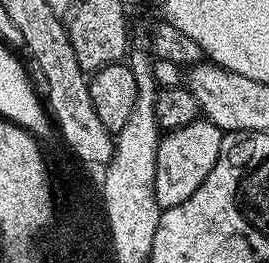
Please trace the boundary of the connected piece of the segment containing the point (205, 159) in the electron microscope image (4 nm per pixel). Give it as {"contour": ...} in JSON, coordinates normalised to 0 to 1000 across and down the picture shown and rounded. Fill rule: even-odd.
{"contour":[[[743,449],[680,487],[632,490],[595,529],[576,635],[576,749],[595,795],[639,791],[688,768],[688,753],[703,753],[703,738],[717,738],[717,722],[732,722],[732,707],[777,677],[777,646],[807,631],[833,513],[822,490],[792,479],[792,464]]]}

